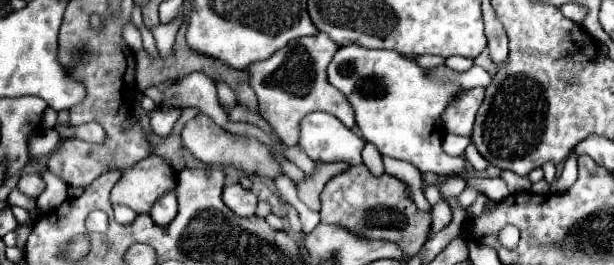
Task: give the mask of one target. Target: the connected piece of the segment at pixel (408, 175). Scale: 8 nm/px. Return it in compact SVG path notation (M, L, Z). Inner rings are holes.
M387 156L383 157L384 168L386 168L386 174L392 174L400 180L404 180L410 188L412 188L411 194L417 208L424 212L430 212L431 206L426 200L422 186L422 180L420 180L420 172L412 166L412 164L406 164L406 162L400 162L400 160L394 160Z

